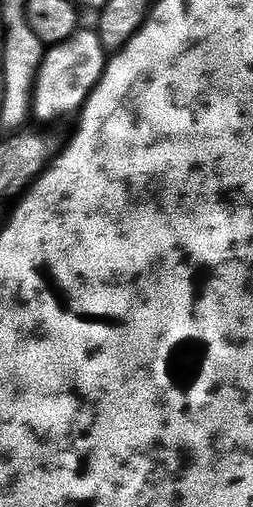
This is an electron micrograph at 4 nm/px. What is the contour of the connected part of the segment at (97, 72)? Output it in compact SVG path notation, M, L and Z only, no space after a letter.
M80 28L69 40L50 47L44 53L43 62L39 65L39 75L35 78L34 117L39 117L43 122L55 122L74 110L75 113L82 111L87 97L103 79L108 61L109 55L94 29Z

